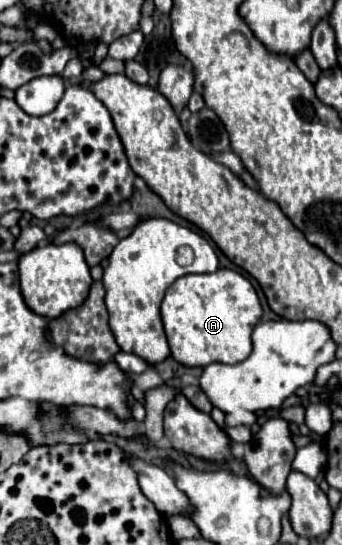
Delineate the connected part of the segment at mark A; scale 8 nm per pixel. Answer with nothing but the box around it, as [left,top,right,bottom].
[161,268,261,366]

